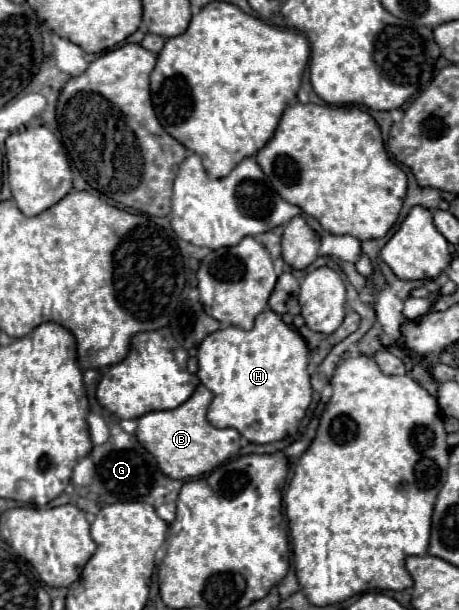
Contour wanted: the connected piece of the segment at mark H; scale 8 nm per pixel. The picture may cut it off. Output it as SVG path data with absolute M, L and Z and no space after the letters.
M268 310L256 318L252 330L222 328L212 332L198 348L198 378L214 394L208 408L208 422L216 428L234 428L248 442L270 444L284 438L296 438L300 420L312 402L312 386L308 376L308 346L304 338Z

